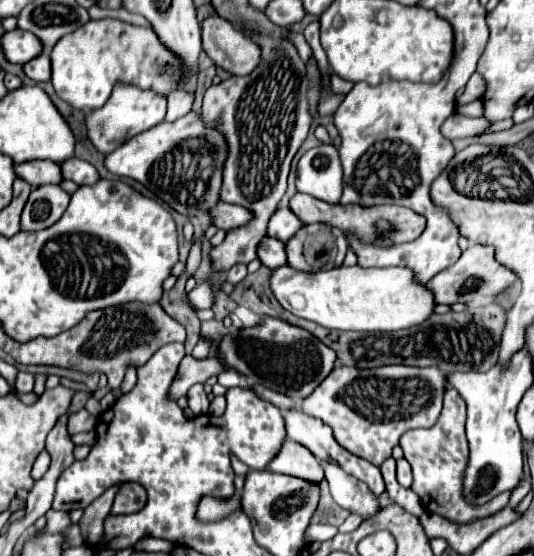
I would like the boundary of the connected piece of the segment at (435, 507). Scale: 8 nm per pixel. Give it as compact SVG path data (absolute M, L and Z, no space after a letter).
M455 389L445 391L445 401L443 401L443 411L437 419L437 423L429 429L413 429L407 431L401 437L401 449L405 453L405 459L409 461L415 477L413 477L413 491L423 497L421 503L429 513L437 513L441 517L447 517L457 523L469 523L479 517L487 517L497 513L509 503L509 491L501 493L493 501L481 507L473 507L463 499L463 471L467 467L469 459L469 447L467 447L467 437L465 437L465 401L459 397Z

